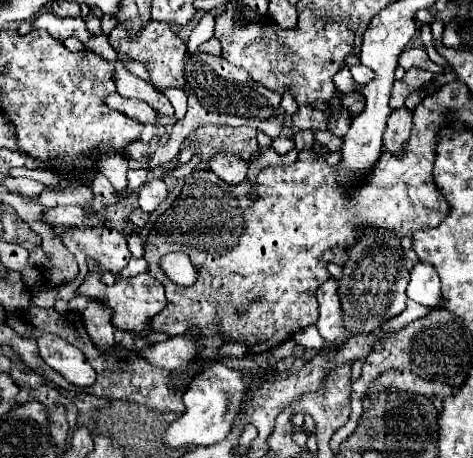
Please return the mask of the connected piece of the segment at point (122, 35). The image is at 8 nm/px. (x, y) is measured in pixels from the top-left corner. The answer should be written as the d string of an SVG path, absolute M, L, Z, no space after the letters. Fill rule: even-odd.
M152 20L142 32L136 36L128 36L126 28L118 24L110 34L110 44L114 50L118 50L122 56L150 64L150 82L154 88L182 88L184 86L184 56L186 56L186 44L172 32L172 28L166 22Z

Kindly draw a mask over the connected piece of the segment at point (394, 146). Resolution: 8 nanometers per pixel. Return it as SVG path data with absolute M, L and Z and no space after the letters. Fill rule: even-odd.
M406 108L394 110L388 118L388 126L384 130L384 150L394 156L402 156L404 154L404 144L410 138L410 130L412 130L412 112Z

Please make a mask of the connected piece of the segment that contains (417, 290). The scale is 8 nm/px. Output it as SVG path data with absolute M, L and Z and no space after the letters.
M418 262L412 270L412 280L408 284L408 298L428 306L428 308L438 308L440 306L440 278L436 270L430 264Z

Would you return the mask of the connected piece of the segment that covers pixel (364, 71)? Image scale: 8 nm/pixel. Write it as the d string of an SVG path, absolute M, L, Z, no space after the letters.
M354 64L354 66L350 66L350 70L352 70L354 80L360 84L366 84L372 80L372 70L368 70L368 66L364 66L364 64Z

